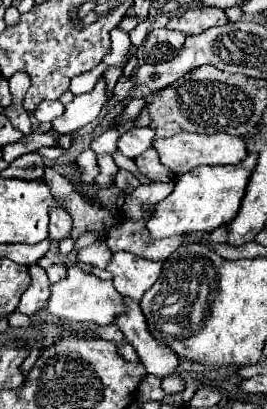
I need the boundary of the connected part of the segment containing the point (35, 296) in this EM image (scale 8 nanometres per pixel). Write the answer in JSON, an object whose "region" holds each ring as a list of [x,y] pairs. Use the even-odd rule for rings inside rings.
{"region":[[[31,264],[29,266],[31,270],[31,286],[29,290],[25,290],[21,302],[19,302],[19,312],[25,314],[25,316],[35,316],[39,310],[43,310],[47,306],[47,300],[51,296],[51,290],[49,290],[49,280],[47,280],[47,274],[41,266],[37,264]]]}

